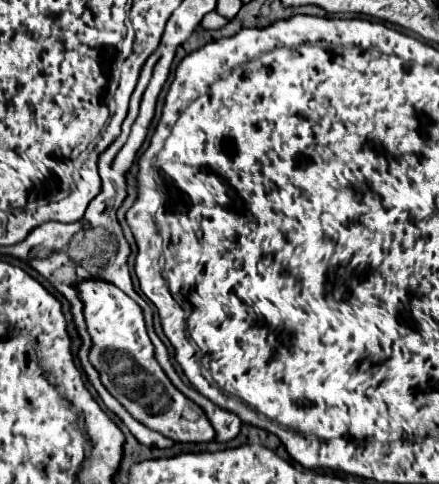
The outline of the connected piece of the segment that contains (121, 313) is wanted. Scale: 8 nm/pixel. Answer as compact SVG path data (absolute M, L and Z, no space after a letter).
M95 277L79 281L77 295L83 303L83 315L91 335L89 361L99 371L105 389L131 413L131 417L179 443L213 441L215 431L205 413L175 389L155 361L141 307L113 283Z

